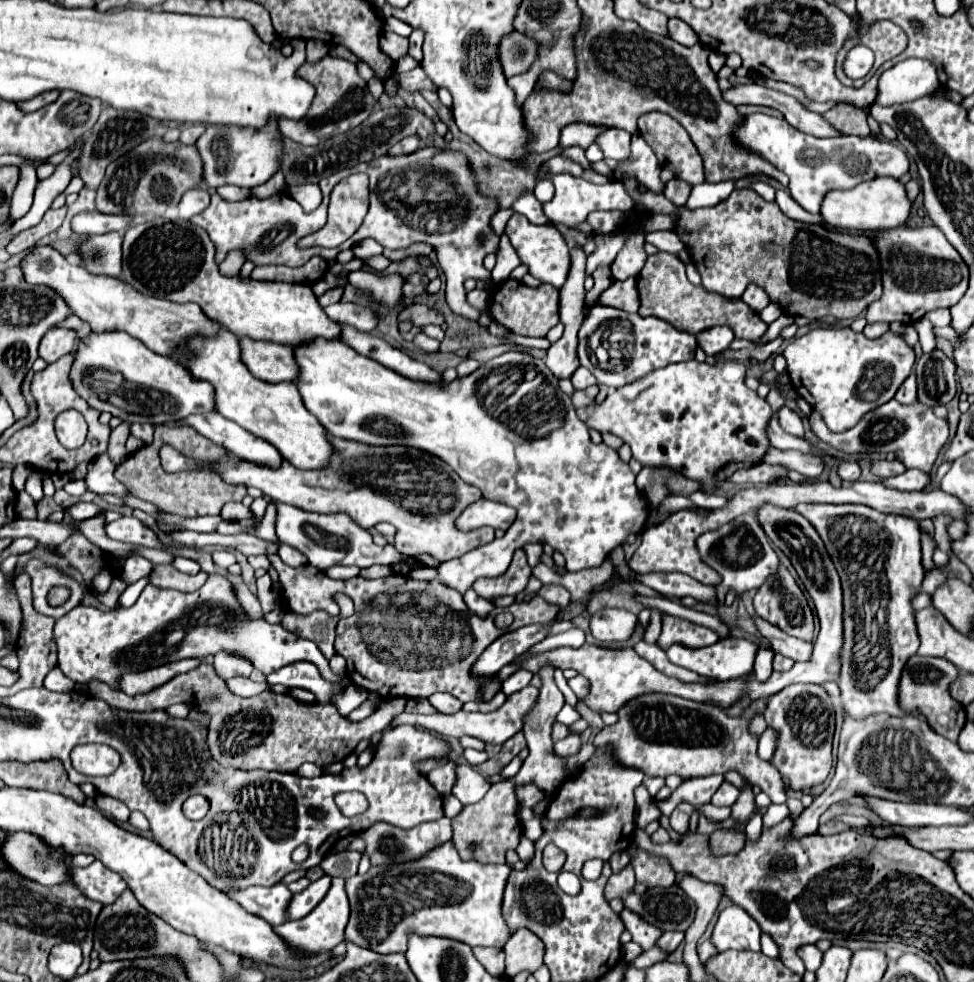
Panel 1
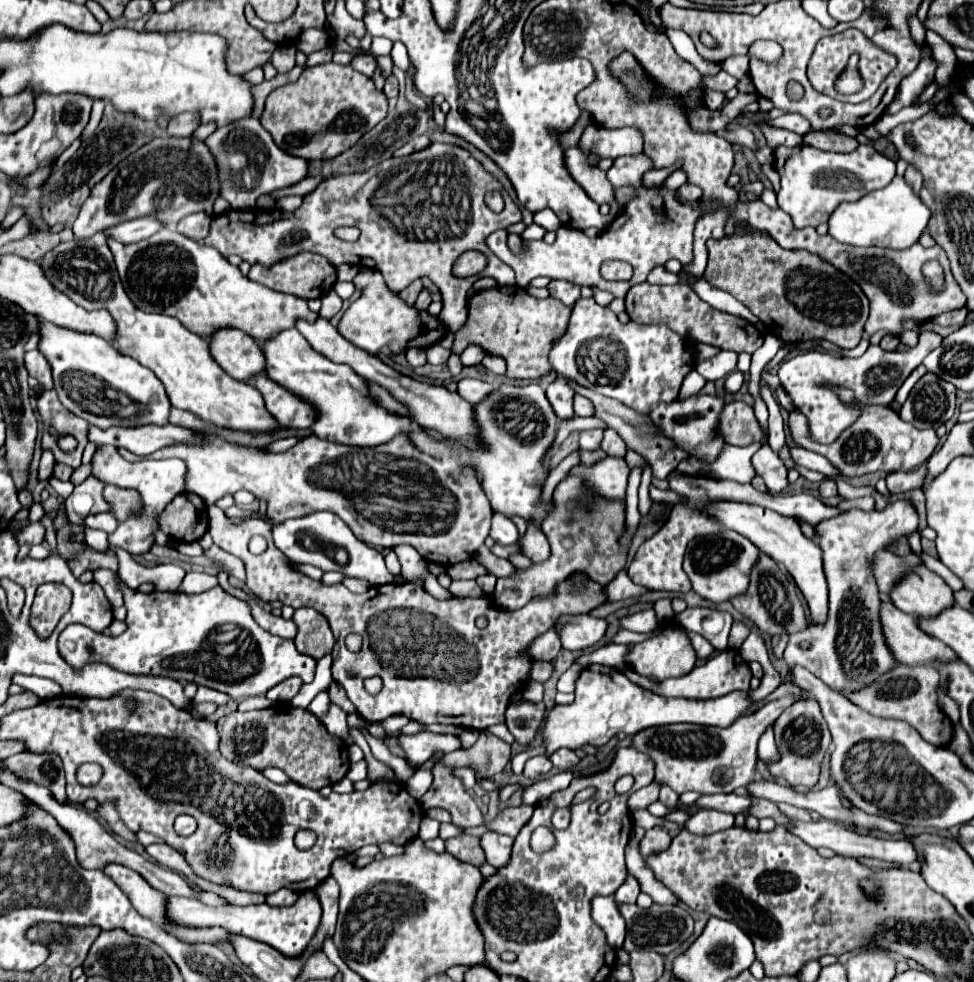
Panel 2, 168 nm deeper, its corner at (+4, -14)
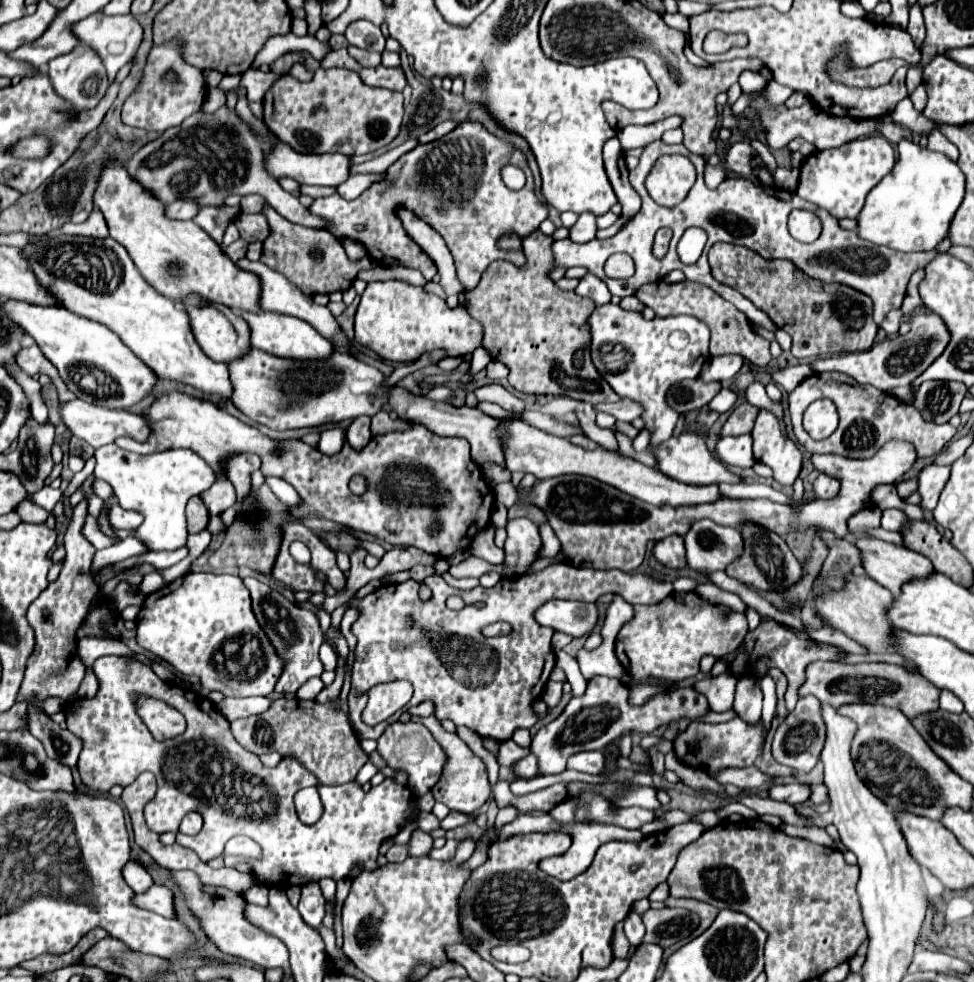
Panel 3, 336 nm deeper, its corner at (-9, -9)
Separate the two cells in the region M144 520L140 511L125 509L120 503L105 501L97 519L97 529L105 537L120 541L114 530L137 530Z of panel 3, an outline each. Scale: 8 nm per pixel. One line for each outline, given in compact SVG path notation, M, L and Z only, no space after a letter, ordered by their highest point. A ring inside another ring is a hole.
M112 500L105 501L102 511L97 519L97 529L100 530L101 534L104 534L105 537L111 538L116 542L120 541L119 537L114 533L115 529L112 528L111 522L109 520L110 507L113 504Z
M114 502L110 507L109 520L115 530L137 530L144 520L140 511L125 509Z

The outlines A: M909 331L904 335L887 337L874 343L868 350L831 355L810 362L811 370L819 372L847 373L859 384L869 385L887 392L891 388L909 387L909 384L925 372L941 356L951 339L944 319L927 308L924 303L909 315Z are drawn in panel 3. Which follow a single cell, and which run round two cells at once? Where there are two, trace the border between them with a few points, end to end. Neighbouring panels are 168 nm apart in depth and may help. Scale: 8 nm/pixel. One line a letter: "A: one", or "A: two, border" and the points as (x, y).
A: one

